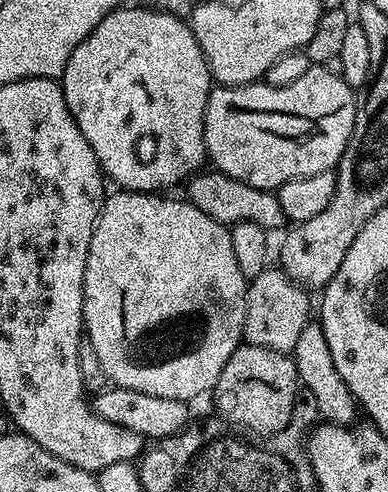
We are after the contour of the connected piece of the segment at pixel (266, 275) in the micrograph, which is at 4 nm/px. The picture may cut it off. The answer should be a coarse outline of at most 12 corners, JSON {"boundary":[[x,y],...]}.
{"boundary":[[283,269],[248,283],[243,340],[291,355],[309,294]]}

